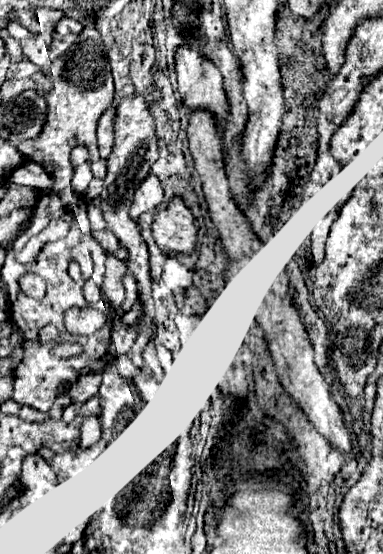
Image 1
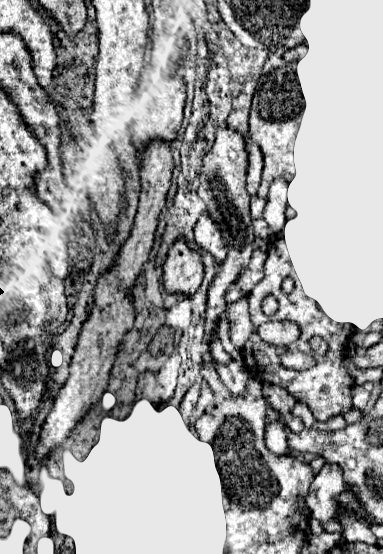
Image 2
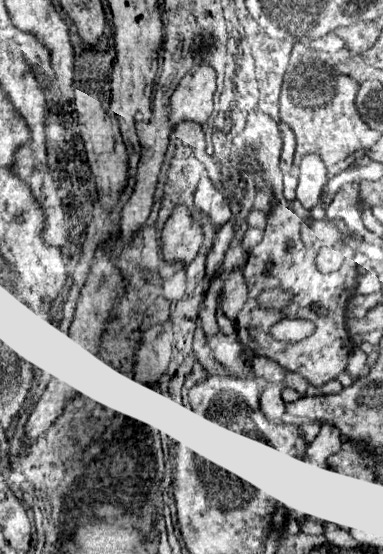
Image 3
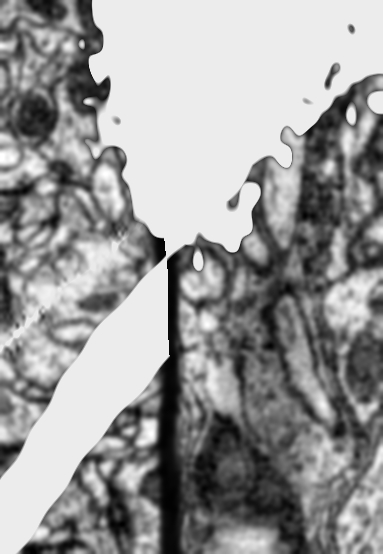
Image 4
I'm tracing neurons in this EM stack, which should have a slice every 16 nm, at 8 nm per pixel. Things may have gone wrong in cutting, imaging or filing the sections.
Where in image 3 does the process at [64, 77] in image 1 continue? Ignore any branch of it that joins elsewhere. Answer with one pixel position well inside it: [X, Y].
[317, 104]

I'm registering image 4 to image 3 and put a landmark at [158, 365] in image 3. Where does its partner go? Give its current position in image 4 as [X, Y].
[216, 393]

